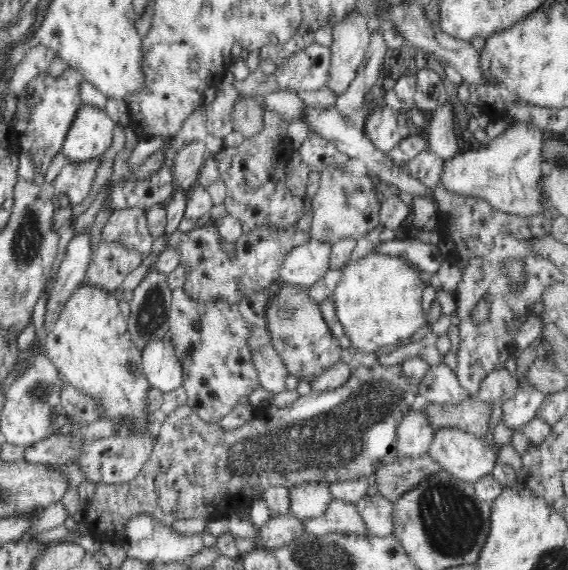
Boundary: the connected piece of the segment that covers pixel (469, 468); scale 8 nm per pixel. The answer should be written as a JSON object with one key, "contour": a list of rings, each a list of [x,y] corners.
{"contour":[[[455,427],[435,430],[435,436],[427,448],[427,453],[442,466],[443,470],[450,472],[459,480],[473,484],[479,478],[491,473],[498,462],[497,453],[493,451],[491,445],[484,438]]]}

